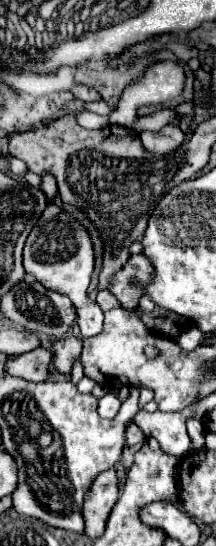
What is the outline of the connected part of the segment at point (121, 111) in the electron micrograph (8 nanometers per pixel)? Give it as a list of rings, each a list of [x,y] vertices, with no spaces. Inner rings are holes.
[[[162,60],[150,64],[144,74],[120,94],[118,104],[108,114],[110,124],[130,128],[140,106],[173,100],[181,95],[184,84],[185,74],[176,62]]]

